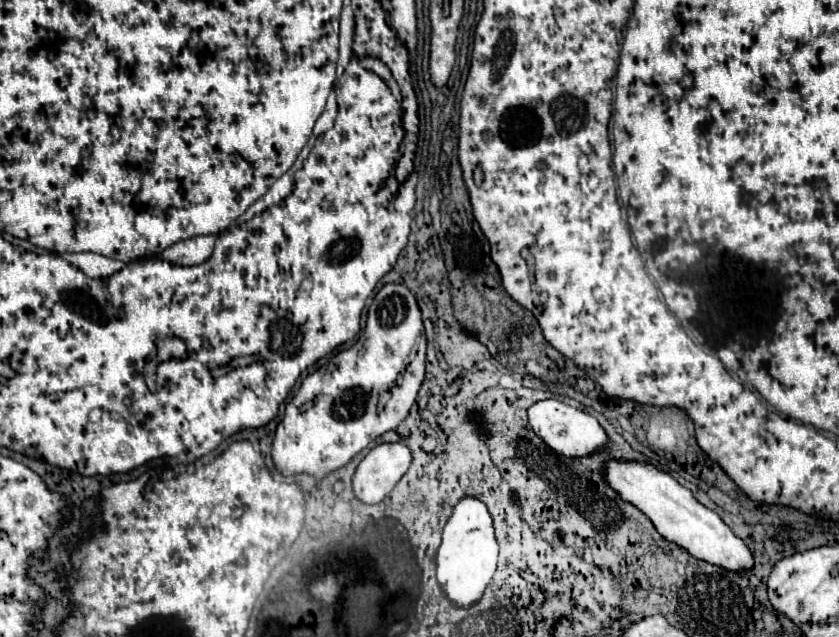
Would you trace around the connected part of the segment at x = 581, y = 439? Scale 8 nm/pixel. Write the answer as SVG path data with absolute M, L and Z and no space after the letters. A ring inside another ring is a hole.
M558 399L538 401L528 409L528 419L534 433L546 441L556 453L566 457L588 457L592 453L602 453L608 447L608 433L602 429L598 419L582 409L570 407Z

